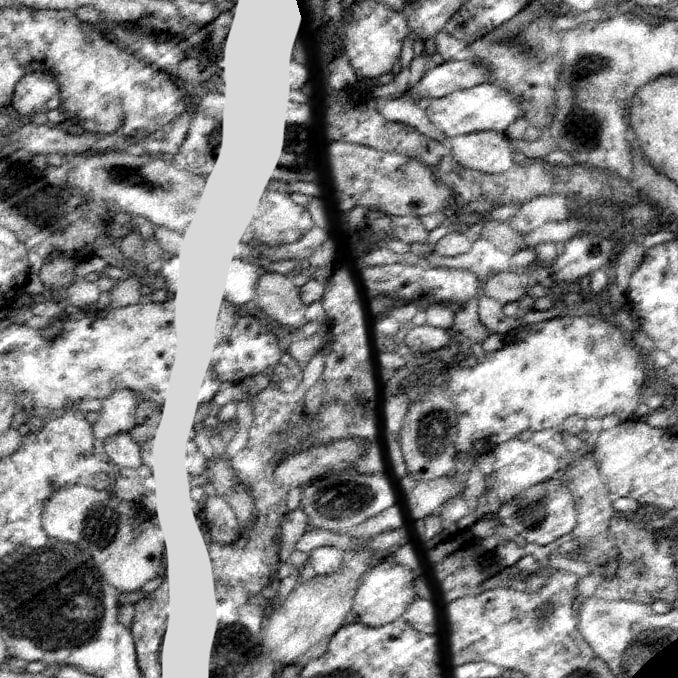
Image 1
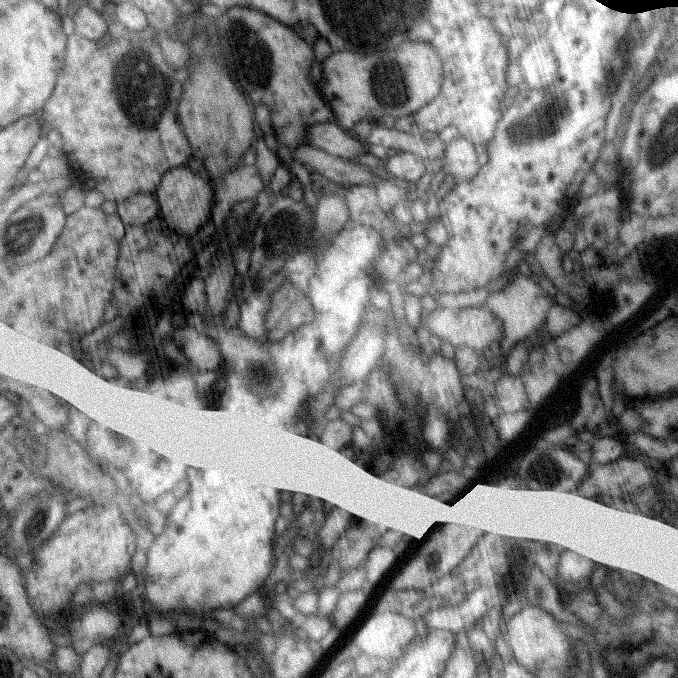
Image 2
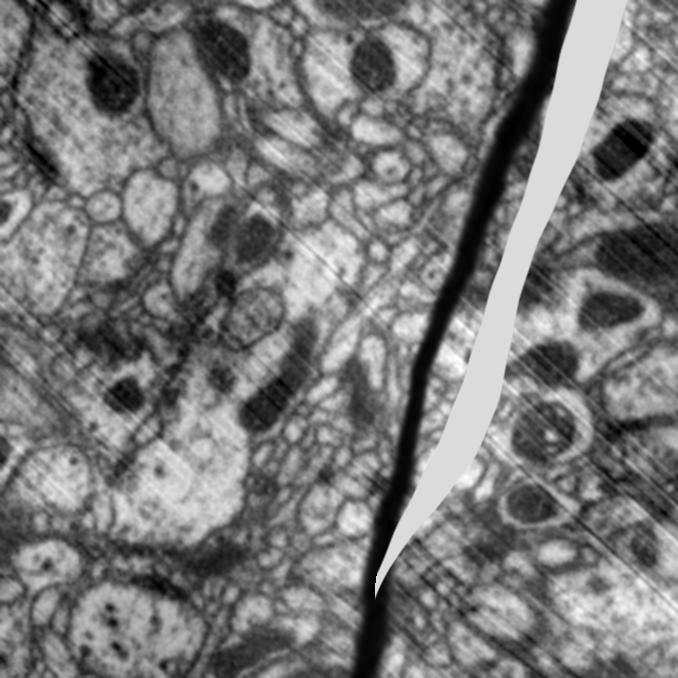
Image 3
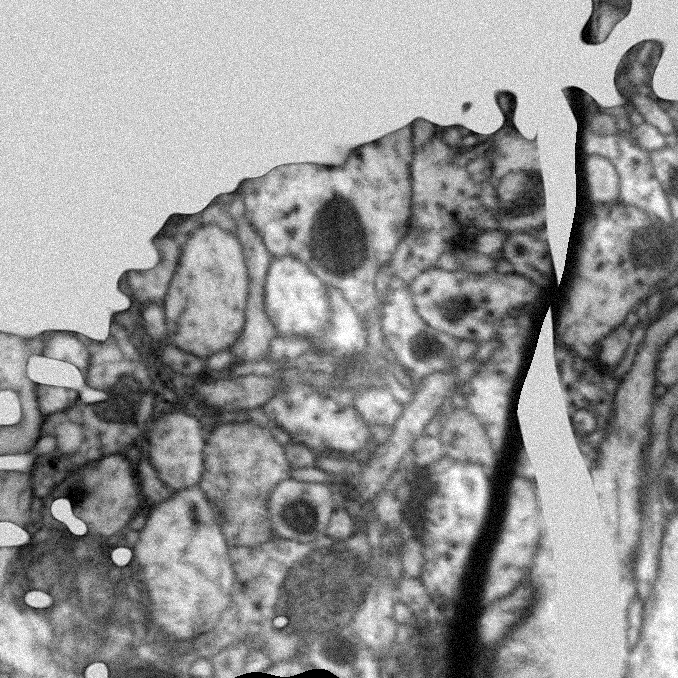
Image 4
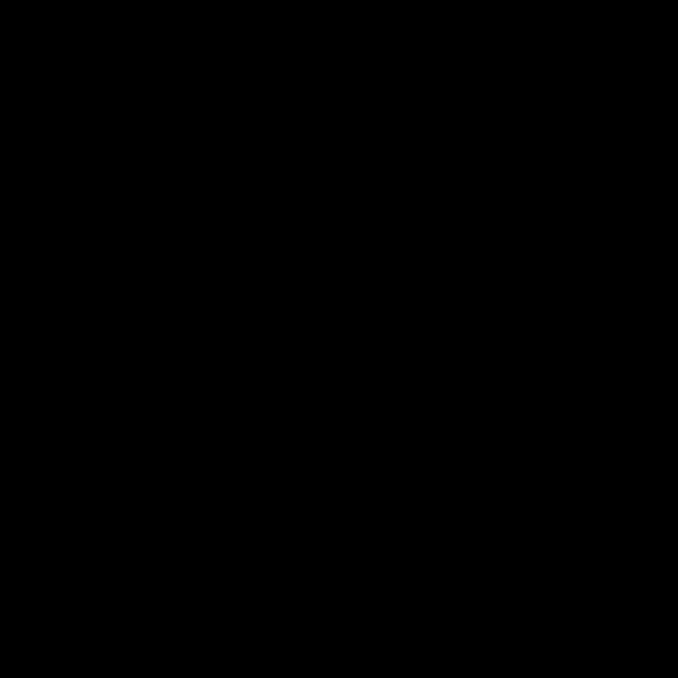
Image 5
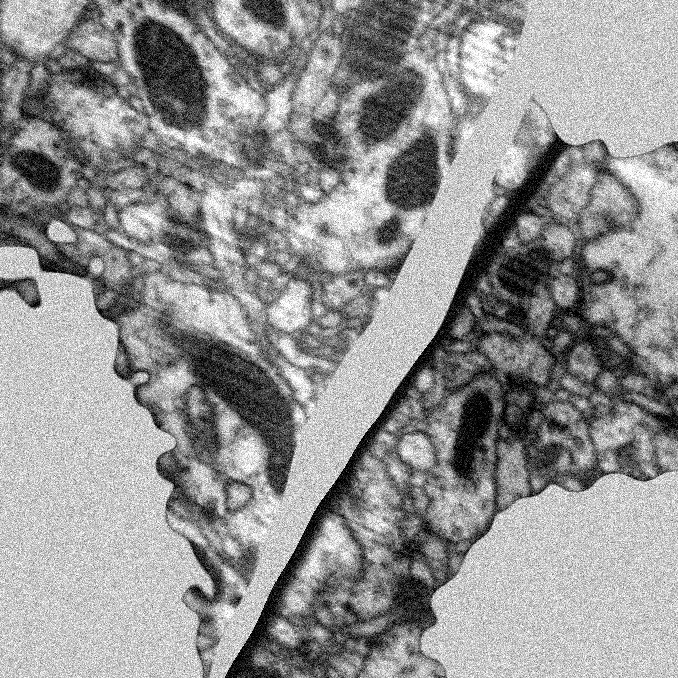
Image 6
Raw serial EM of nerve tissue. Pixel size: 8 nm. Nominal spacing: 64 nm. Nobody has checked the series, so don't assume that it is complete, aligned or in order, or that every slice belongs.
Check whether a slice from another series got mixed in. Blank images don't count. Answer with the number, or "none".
4

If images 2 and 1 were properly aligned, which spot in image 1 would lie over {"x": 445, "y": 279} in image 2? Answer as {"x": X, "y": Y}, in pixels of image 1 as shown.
{"x": 263, "y": 348}

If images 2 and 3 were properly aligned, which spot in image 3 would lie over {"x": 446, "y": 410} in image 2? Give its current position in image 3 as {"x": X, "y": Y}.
{"x": 402, "y": 396}

